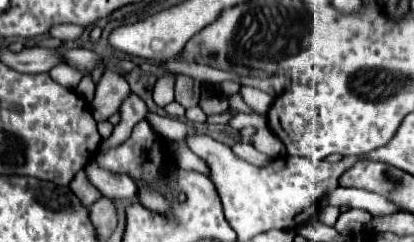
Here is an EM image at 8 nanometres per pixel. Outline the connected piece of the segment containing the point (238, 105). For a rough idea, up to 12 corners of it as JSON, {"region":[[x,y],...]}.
{"region":[[241,94],[229,96],[229,110],[257,114]]}

